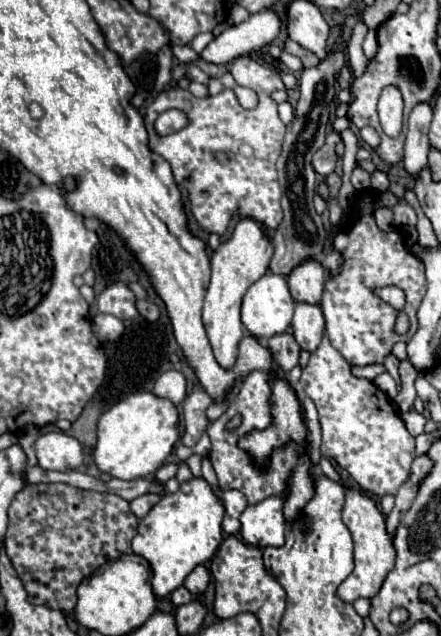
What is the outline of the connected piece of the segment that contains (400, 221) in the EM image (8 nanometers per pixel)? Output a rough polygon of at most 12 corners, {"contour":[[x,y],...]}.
{"contour":[[408,203],[392,207],[394,225],[416,225],[416,211]]}

